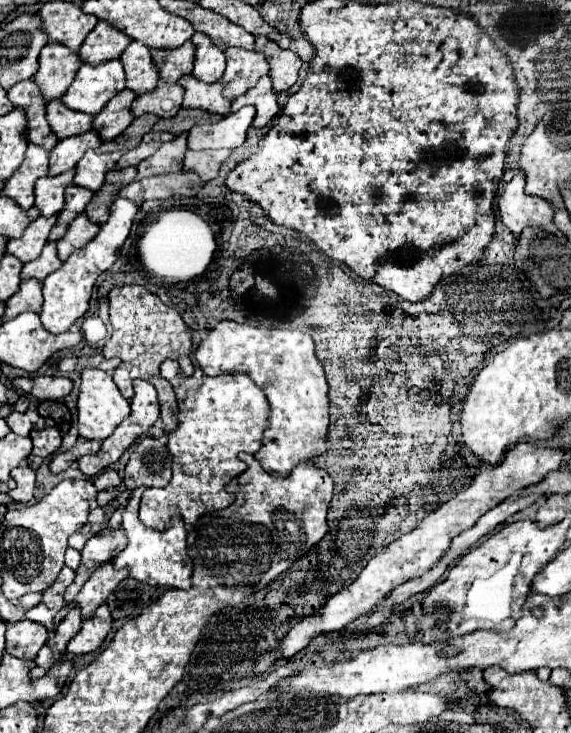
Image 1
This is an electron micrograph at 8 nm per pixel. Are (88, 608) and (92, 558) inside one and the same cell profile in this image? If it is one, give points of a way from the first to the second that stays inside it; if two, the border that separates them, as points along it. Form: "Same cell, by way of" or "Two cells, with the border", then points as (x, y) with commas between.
Two cells, with the border (75, 601), (77, 594), (85, 585), (85, 582), (93, 575), (93, 572), (96, 572), (97, 568), (100, 568), (103, 564), (112, 562)

